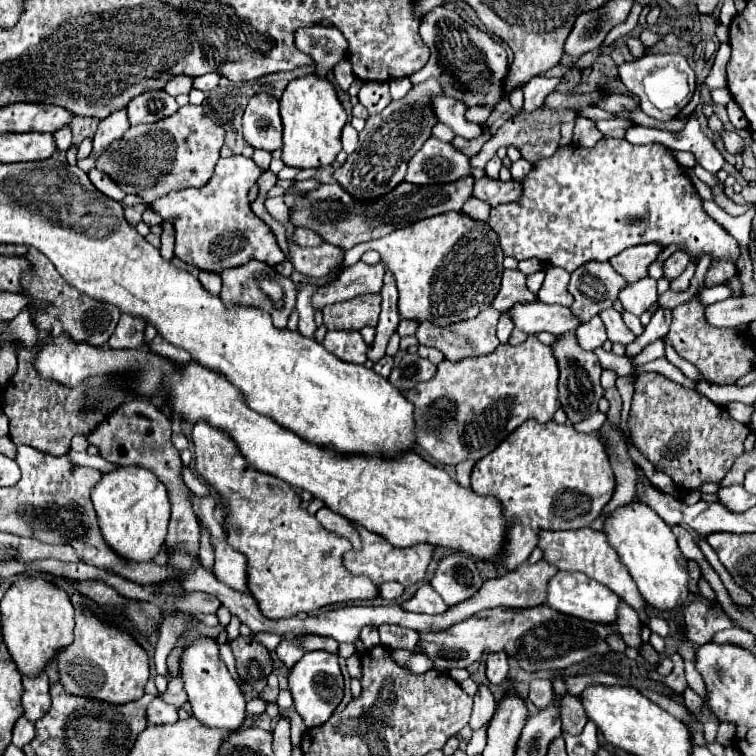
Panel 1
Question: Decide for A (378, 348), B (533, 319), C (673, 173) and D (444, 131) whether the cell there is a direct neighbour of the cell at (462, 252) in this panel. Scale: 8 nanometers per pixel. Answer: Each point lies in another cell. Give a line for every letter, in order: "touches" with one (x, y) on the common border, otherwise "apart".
A: touches (397, 291)
B: apart
C: touches (497, 237)
D: apart

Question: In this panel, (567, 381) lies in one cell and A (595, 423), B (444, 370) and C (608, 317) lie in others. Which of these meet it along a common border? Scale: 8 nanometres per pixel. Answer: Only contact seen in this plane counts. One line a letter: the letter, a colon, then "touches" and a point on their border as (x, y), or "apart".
A: touches (586, 417)
B: touches (558, 376)
C: apart

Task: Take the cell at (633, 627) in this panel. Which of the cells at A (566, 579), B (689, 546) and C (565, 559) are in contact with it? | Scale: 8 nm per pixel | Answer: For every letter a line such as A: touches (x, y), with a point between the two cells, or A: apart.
A: touches (616, 611)
B: apart
C: touches (633, 608)

